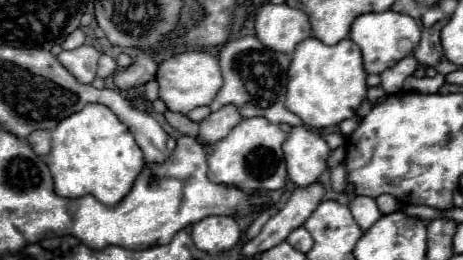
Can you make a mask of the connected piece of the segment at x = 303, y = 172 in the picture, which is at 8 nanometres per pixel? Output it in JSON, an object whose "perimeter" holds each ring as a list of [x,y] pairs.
{"perimeter":[[[293,127],[287,141],[283,143],[289,179],[297,187],[315,183],[327,169],[329,151],[331,149],[321,135],[309,131],[307,127]]]}

